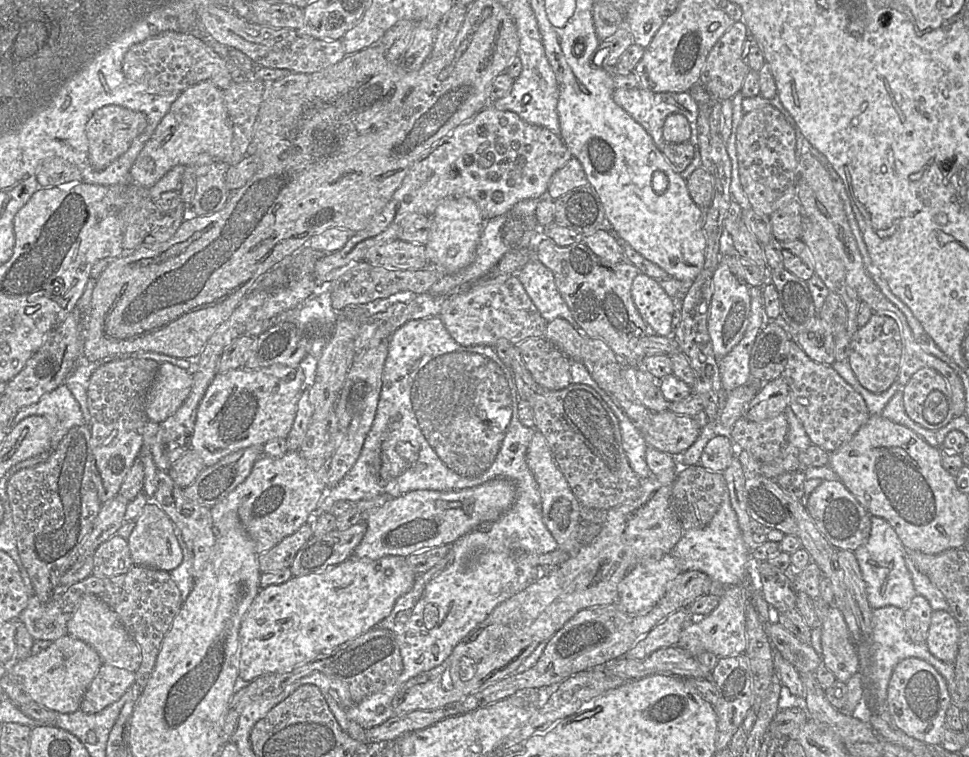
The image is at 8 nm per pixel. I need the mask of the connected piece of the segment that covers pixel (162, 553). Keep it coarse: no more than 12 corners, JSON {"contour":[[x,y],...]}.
{"contour":[[153,497],[127,543],[134,565],[169,573],[183,553]]}

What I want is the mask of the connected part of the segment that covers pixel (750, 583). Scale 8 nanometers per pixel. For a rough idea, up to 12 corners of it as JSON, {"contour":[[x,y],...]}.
{"contour":[[729,494],[671,551],[681,572],[742,585],[769,623],[758,562]]}

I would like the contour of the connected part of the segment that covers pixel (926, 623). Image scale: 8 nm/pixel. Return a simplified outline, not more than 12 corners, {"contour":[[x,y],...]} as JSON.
{"contour":[[917,594],[904,610],[910,639],[925,643],[933,612]]}

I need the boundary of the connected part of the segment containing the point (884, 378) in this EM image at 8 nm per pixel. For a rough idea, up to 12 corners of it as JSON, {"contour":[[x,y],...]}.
{"contour":[[872,313],[851,337],[859,383],[882,393],[897,379],[900,320]]}

